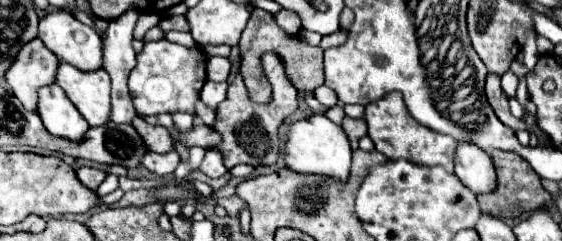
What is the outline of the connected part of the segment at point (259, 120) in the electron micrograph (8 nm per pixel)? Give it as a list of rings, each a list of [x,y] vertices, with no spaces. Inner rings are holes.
[[[267,52],[261,58],[263,72],[269,76],[271,88],[273,88],[273,100],[269,104],[257,104],[249,98],[249,92],[243,84],[241,74],[237,72],[235,80],[229,84],[227,98],[219,104],[215,110],[217,120],[211,126],[215,132],[221,134],[221,142],[213,146],[213,150],[219,150],[223,154],[223,164],[227,170],[231,170],[237,164],[251,164],[251,166],[271,166],[279,158],[279,126],[285,118],[289,118],[297,110],[297,90],[291,84],[291,80],[285,74],[285,66],[279,60],[277,54]]]

